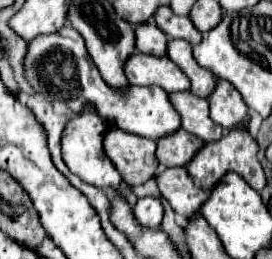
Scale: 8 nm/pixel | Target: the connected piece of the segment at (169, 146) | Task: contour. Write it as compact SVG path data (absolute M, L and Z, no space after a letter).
M180 129L174 135L158 141L156 157L166 167L186 167L202 147L204 147L202 139Z

